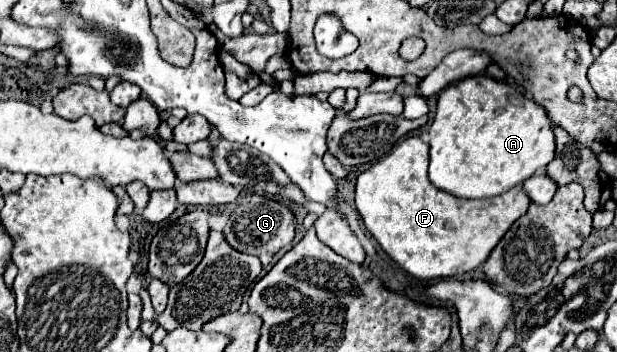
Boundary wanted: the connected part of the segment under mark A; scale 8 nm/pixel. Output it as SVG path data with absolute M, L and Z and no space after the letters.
M485 75L465 77L459 83L445 87L437 99L437 113L435 121L429 127L429 147L431 147L431 163L429 163L429 179L441 191L447 191L455 197L463 199L485 199L495 197L511 187L523 183L527 195L533 203L545 205L553 199L557 185L547 179L543 169L555 157L555 139L553 139L553 125L541 105L527 99L515 87L503 81L495 81Z

